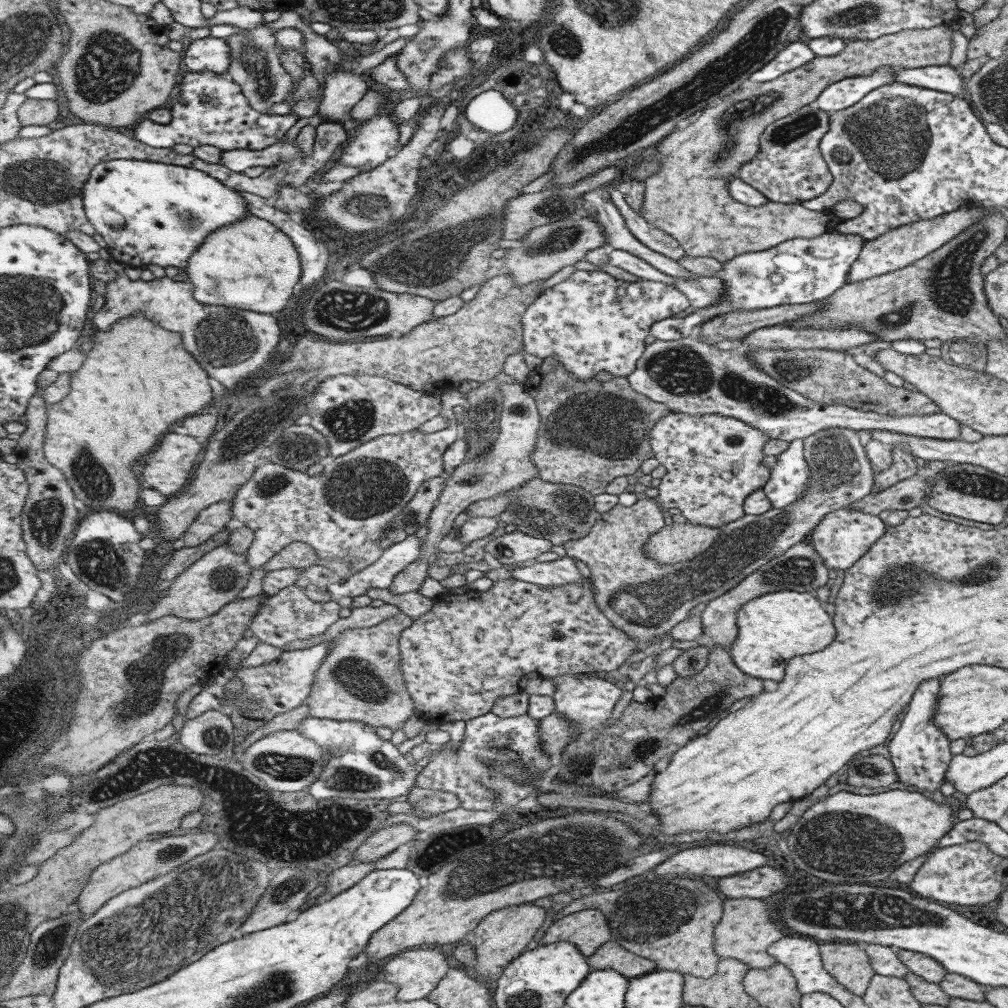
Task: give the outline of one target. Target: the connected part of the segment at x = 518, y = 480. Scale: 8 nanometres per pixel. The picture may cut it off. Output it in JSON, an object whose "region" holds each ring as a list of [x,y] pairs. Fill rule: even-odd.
{"region":[[[522,383],[500,386],[503,394],[503,412],[500,416],[501,430],[495,444],[484,454],[475,458],[468,458],[453,475],[448,478],[441,496],[438,498],[434,511],[428,521],[428,533],[422,538],[422,558],[415,561],[409,569],[403,570],[395,578],[394,585],[389,590],[393,594],[407,594],[418,591],[423,582],[427,580],[427,569],[431,566],[431,558],[438,552],[441,542],[451,531],[451,524],[457,520],[457,516],[466,510],[469,505],[477,501],[497,497],[507,491],[521,487],[531,479],[539,478],[540,472],[533,462],[532,454],[539,442],[540,428],[542,427],[542,416],[537,401]]]}

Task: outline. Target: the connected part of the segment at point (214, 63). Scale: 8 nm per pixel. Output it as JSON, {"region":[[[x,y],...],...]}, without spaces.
{"region":[[[204,37],[190,42],[188,49],[183,52],[183,67],[184,70],[193,71],[196,73],[205,73],[213,71],[217,74],[228,74],[231,64],[230,43],[223,38]]]}

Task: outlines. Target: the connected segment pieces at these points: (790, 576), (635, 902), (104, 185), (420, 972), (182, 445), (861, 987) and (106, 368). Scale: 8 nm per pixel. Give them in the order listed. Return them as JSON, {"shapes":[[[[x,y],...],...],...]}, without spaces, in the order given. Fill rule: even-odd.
{"shapes":[[[[807,540],[793,543],[783,554],[770,558],[763,566],[751,575],[743,578],[734,588],[707,602],[705,610],[701,612],[701,636],[693,641],[673,641],[672,648],[687,650],[693,646],[703,647],[706,651],[711,648],[723,648],[728,651],[737,638],[736,616],[741,606],[753,598],[773,592],[792,591],[813,594],[815,589],[823,587],[829,578],[828,570],[823,566],[823,559],[816,553]]],[[[655,875],[654,878],[643,878],[642,882],[639,878],[637,882],[631,882],[631,885],[625,885],[617,890],[578,897],[574,900],[566,899],[566,907],[556,915],[552,924],[564,916],[573,915],[579,911],[602,910],[613,930],[612,940],[621,943],[643,958],[651,959],[657,966],[656,970],[673,970],[684,976],[689,974],[699,978],[709,978],[715,974],[719,960],[715,953],[714,929],[722,915],[723,900],[718,882],[712,877]]],[[[116,159],[95,166],[89,182],[85,184],[83,202],[87,216],[104,239],[106,249],[114,260],[141,270],[148,264],[156,264],[163,268],[174,266],[187,272],[190,258],[215,230],[238,224],[253,215],[242,194],[202,170],[138,159]],[[120,219],[125,220],[125,225],[119,231],[113,230],[109,221]]],[[[407,949],[385,963],[385,980],[400,986],[403,1002],[426,998],[452,968],[444,954],[437,949]]],[[[175,432],[167,434],[167,438],[163,438],[163,446],[159,446],[159,450],[155,450],[155,454],[151,454],[147,462],[143,462],[143,482],[167,497],[182,493],[193,480],[198,462],[203,460],[206,447],[201,444],[201,440],[194,436],[183,436]]],[[[819,943],[818,951],[823,970],[845,990],[855,996],[862,996],[874,973],[861,943]]],[[[135,316],[135,318],[122,318],[119,324],[115,323],[111,327],[111,330],[102,331],[97,328],[87,338],[95,342],[92,348],[93,352],[87,352],[87,360],[83,363],[83,368],[72,374],[71,392],[61,402],[48,406],[44,451],[49,462],[65,473],[77,498],[81,499],[87,508],[90,510],[99,509],[100,511],[109,509],[131,519],[133,516],[141,514],[143,508],[143,503],[141,502],[143,486],[141,486],[141,482],[139,482],[133,466],[139,464],[149,452],[153,452],[153,446],[159,444],[161,436],[167,434],[167,430],[173,424],[177,424],[181,420],[186,420],[187,417],[201,414],[201,410],[207,404],[211,403],[211,400],[213,400],[213,390],[211,390],[211,384],[209,384],[209,373],[194,355],[189,354],[185,350],[181,333],[164,329],[159,323],[149,320],[147,317]]]]}

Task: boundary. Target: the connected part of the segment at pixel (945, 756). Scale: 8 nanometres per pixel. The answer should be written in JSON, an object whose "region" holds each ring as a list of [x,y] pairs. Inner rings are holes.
{"region":[[[937,678],[923,679],[922,683],[911,695],[911,702],[905,710],[905,716],[899,724],[899,728],[889,742],[889,760],[896,774],[896,781],[905,784],[907,788],[913,788],[917,792],[931,795],[939,789],[944,781],[944,774],[951,760],[949,753],[949,740],[932,723],[935,706],[937,706],[939,680]]]}

